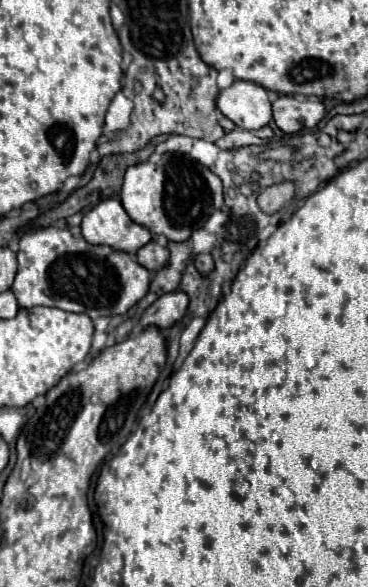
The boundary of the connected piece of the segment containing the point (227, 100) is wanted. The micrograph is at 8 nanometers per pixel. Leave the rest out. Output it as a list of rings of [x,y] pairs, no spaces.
[[[235,81],[231,87],[219,91],[215,103],[227,119],[247,131],[261,129],[271,121],[271,101],[267,91],[251,81]]]

